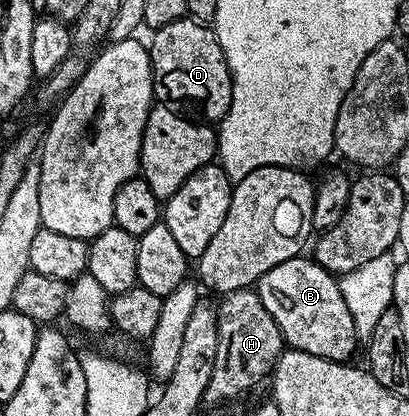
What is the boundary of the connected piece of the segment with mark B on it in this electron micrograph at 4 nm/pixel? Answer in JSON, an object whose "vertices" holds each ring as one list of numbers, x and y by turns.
{"vertices":[[299,256,292,260,284,260,284,264,276,264,256,283,256,289,260,296,260,304,268,308,268,316,276,320,276,324,282,333,282,341,289,349,308,352,312,356,327,358,333,362,346,362,354,354,354,349,360,345,360,339,356,332,356,324,352,320,352,312,348,312,348,304,344,304,344,296,338,287,339,279,329,274,319,262,310,256]]}

